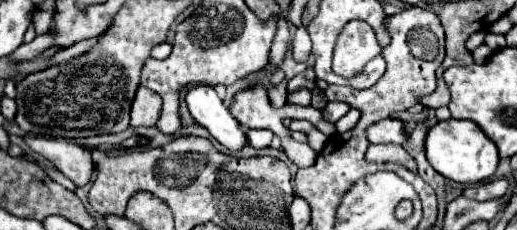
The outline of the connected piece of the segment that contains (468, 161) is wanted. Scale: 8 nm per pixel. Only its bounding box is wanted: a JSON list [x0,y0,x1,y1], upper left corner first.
[425,121,499,185]

